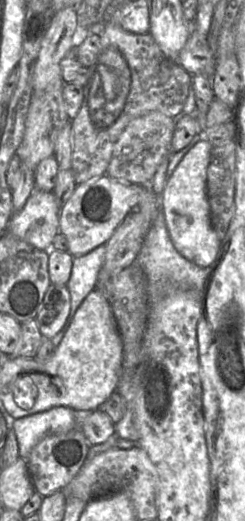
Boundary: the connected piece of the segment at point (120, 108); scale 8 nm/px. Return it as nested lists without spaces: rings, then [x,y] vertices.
[[[104,22],[99,28],[100,49],[97,60],[91,66],[91,77],[84,87],[84,99],[78,114],[71,119],[72,161],[71,170],[76,184],[93,180],[106,174],[114,146],[128,124],[136,118],[151,112],[161,112],[174,117],[184,106],[192,75],[177,60],[168,58],[150,33],[137,34],[124,30],[113,22]]]

